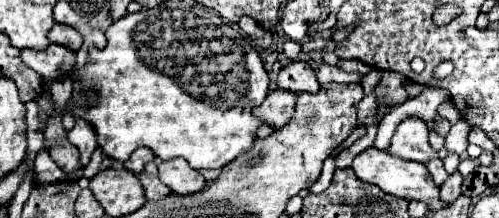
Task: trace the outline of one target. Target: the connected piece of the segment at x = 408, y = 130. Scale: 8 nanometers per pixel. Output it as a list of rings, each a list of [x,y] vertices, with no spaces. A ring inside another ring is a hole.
[[[409,116],[397,126],[397,130],[391,138],[389,152],[393,156],[401,156],[405,160],[417,160],[417,162],[425,164],[427,170],[431,170],[431,176],[435,176],[436,186],[441,187],[443,180],[448,177],[443,168],[443,160],[429,144],[427,124],[417,116]]]

